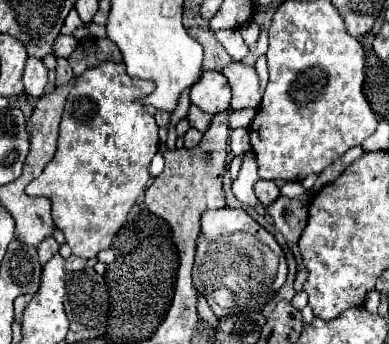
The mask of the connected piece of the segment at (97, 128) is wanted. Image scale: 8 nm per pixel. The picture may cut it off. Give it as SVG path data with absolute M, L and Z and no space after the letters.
M100 62L96 68L86 70L76 78L60 122L58 148L44 172L26 186L28 196L46 196L52 202L52 220L62 230L74 256L94 258L100 250L106 250L118 230L124 226L130 208L144 192L150 180L150 162L158 152L158 124L152 114L144 110L142 96L152 94L154 82L134 80L126 74L124 62Z

